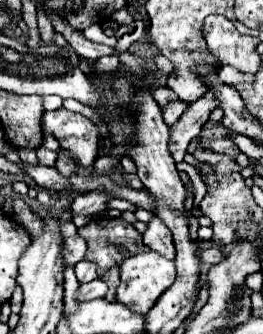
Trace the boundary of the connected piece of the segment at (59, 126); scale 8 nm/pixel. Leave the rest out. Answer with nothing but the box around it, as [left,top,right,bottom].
[43,107,99,167]

